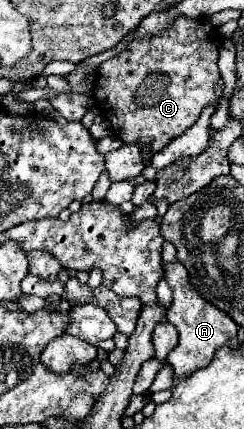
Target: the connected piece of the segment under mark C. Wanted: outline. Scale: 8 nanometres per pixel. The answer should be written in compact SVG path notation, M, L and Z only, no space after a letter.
M177 16L169 32L161 32L161 36L149 36L149 40L133 40L117 58L103 62L99 66L101 76L97 74L93 96L99 112L111 122L115 136L125 144L135 144L141 140L143 144L151 146L151 154L157 154L173 138L191 128L207 100L213 102L215 98L213 88L221 78L217 68L221 45L222 38L209 20L189 20L187 16Z

